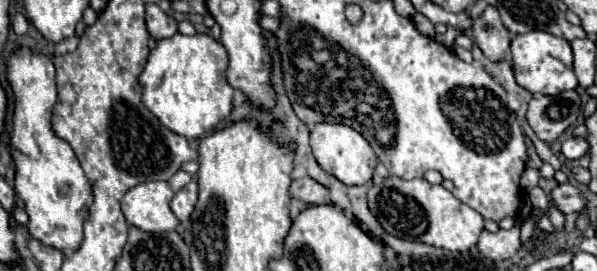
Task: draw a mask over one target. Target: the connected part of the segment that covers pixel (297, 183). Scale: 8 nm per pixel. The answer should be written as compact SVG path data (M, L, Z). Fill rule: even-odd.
M308 176L292 180L290 196L298 198L298 200L302 200L306 204L314 204L314 206L328 202L328 190L322 184L318 184L316 180L308 178Z

